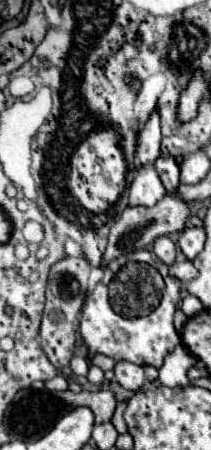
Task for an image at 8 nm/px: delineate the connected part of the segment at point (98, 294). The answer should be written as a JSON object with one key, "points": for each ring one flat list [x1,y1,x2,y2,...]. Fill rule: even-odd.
{"points":[[133,251,127,255,121,255,115,267,107,267,105,269,107,277,101,279,95,287,93,293,87,295,85,299,85,307,81,313,81,337,89,347,89,355,95,353,103,353,107,357,113,357,115,361,131,361,137,365,153,365,155,369,159,369,163,365,163,359,181,343,179,333,173,327,173,313,177,309,177,303,181,301,179,289,181,283,179,279,171,279,167,275,167,265,161,263,153,253,149,251],[125,263,141,263,145,265,145,269,149,267,149,275,147,275,147,285,141,289,141,295,137,299,137,307,135,309,125,309,125,313,113,309,111,305,111,297,109,297,109,281,115,277,115,273,125,265]]}

